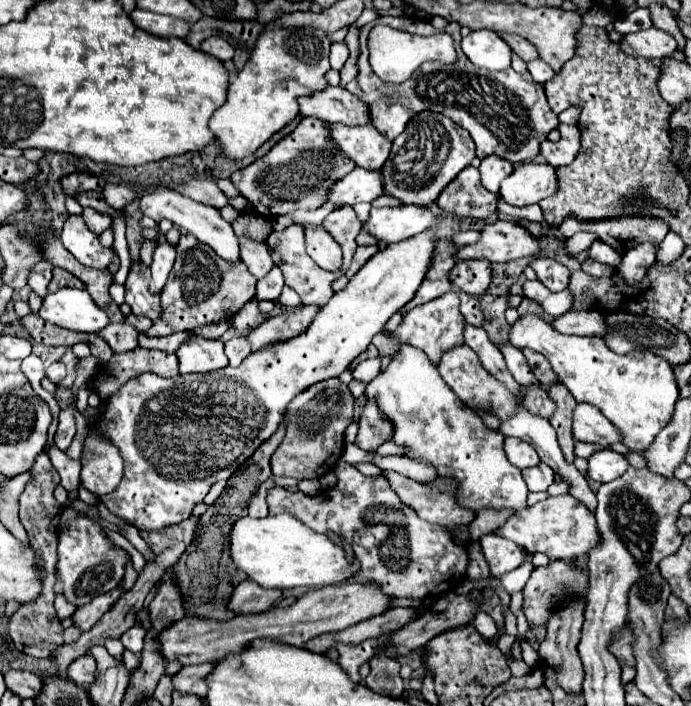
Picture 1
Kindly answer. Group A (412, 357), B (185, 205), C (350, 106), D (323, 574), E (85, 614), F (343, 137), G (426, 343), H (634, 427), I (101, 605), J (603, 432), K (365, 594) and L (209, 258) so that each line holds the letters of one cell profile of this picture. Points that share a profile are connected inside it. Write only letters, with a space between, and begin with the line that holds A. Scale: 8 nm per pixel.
A
B
C
D
E I
F
G
H
J
K
L

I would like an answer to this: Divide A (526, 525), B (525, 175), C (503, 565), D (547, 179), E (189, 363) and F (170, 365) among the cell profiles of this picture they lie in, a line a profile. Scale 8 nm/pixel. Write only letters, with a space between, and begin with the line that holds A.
A
B D
C
E
F

